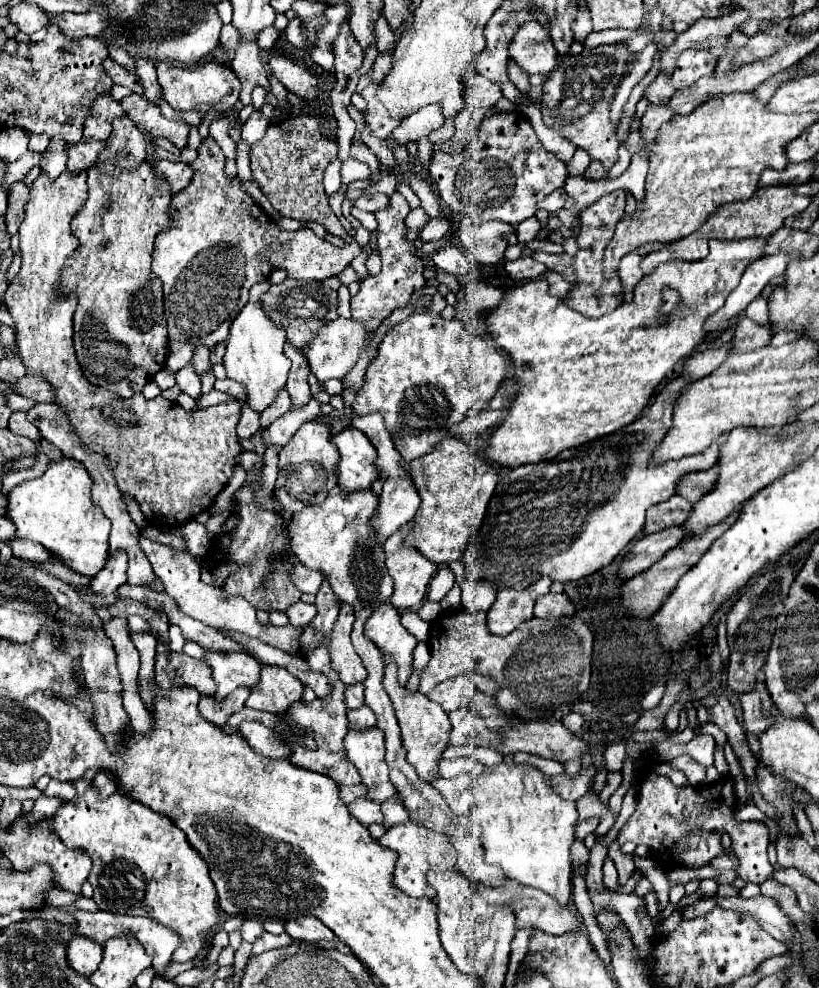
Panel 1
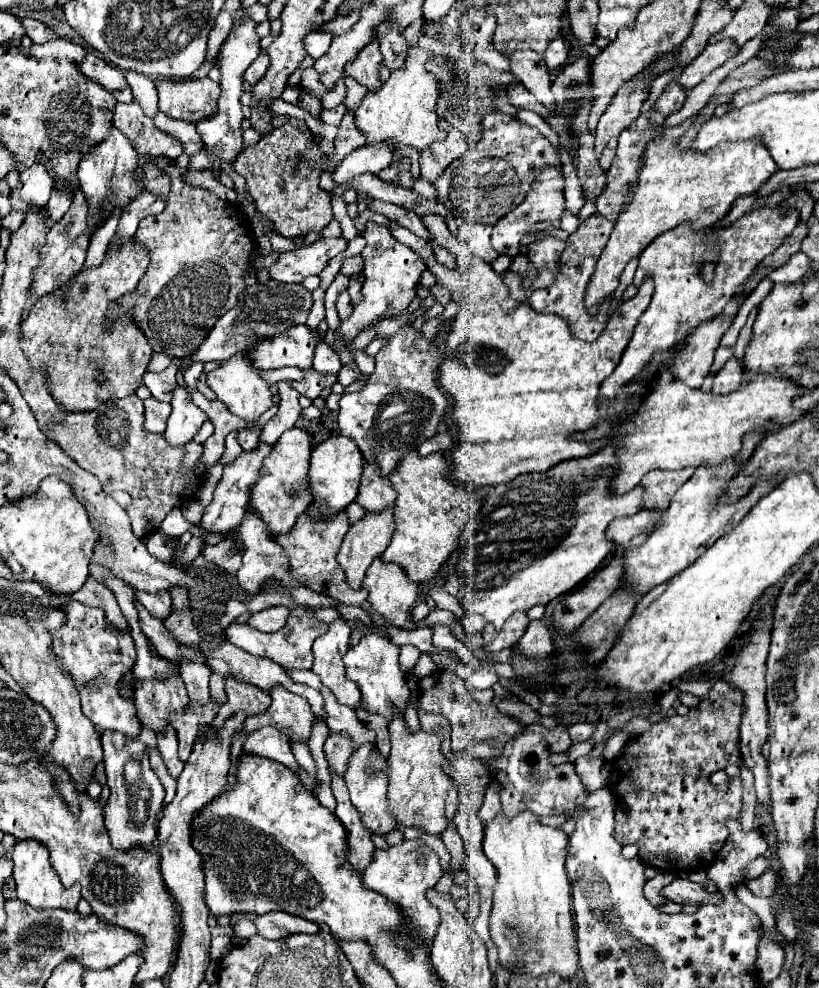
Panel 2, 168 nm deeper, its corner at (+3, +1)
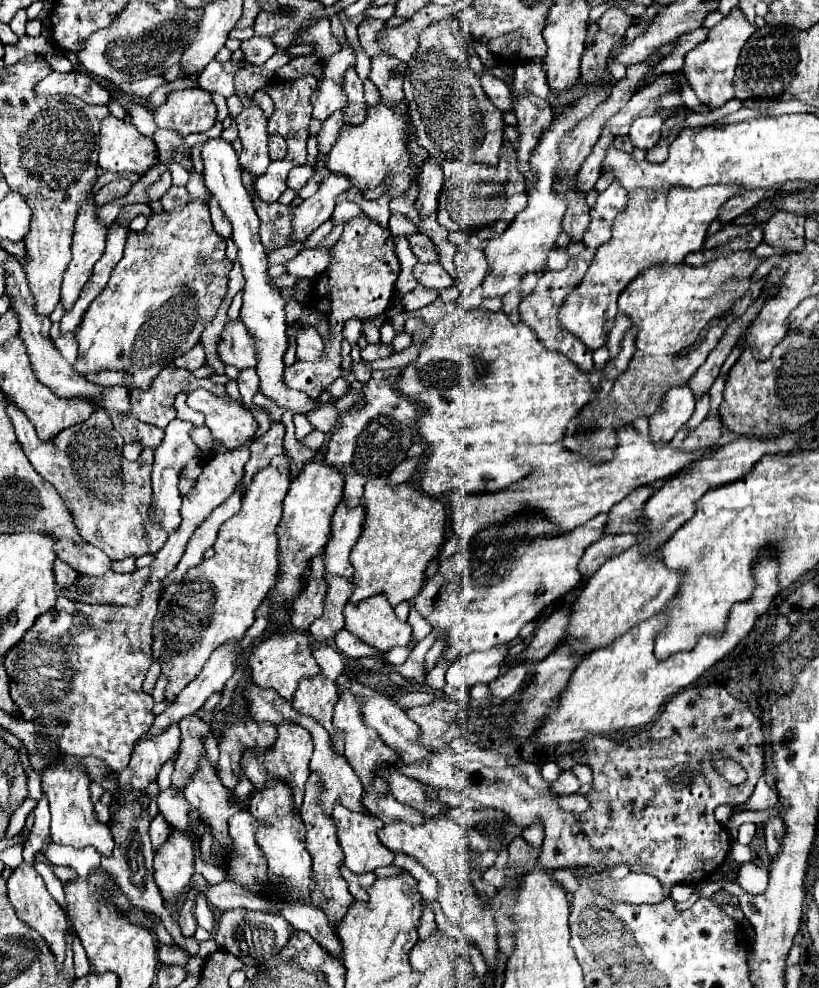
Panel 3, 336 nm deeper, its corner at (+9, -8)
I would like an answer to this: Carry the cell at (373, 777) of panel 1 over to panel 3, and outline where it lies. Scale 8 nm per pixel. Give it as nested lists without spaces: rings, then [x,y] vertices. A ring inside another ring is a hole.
[[[340,798],[338,802],[334,802],[334,812],[332,812],[336,824],[338,824],[338,840],[340,840],[340,846],[344,850],[344,864],[356,872],[356,874],[362,874],[362,872],[372,872],[376,870],[378,866],[388,866],[392,864],[394,860],[394,854],[390,854],[390,850],[386,850],[386,846],[382,846],[382,842],[378,840],[378,828],[384,824],[378,816],[370,816],[368,812],[352,812],[348,810],[346,806],[342,806]]]

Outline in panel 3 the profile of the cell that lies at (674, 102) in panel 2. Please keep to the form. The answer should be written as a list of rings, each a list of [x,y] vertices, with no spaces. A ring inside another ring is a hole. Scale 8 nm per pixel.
[[[656,112],[650,116],[636,118],[628,136],[636,148],[650,150],[662,136],[662,124],[664,124],[664,118]]]

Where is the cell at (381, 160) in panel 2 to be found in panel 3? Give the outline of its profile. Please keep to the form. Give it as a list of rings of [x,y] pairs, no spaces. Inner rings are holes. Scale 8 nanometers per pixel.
[[[330,174],[318,188],[318,192],[306,198],[294,208],[294,240],[304,242],[320,224],[324,224],[336,206],[336,198],[350,188],[350,182],[342,174]]]

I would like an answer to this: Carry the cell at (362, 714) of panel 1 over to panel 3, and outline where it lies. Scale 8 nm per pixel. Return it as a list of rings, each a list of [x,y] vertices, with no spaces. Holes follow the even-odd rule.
[[[312,772],[308,782],[306,782],[306,796],[304,796],[304,802],[302,802],[302,808],[300,808],[300,814],[302,814],[302,820],[306,822],[306,848],[312,856],[312,876],[314,876],[314,890],[310,894],[312,902],[318,904],[330,918],[330,924],[336,926],[342,916],[346,914],[348,906],[354,902],[354,898],[350,896],[348,888],[346,888],[346,880],[340,876],[338,872],[338,864],[342,862],[344,854],[342,854],[342,848],[338,846],[338,828],[334,826],[334,818],[330,814],[326,814],[322,810],[322,802],[320,802],[320,796],[324,792],[324,786],[322,786],[322,776]]]

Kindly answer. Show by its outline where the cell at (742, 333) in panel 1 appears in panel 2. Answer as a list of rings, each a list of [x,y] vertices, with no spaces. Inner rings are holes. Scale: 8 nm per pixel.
[[[738,359],[726,361],[726,365],[722,367],[722,371],[714,377],[712,393],[716,393],[716,395],[728,395],[728,393],[734,393],[736,389],[740,389],[742,377],[744,377],[742,361],[738,361]]]

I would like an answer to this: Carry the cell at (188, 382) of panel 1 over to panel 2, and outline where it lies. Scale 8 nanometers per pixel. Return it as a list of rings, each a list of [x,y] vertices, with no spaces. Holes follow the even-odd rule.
[[[180,387],[174,391],[174,399],[170,401],[170,405],[172,413],[168,417],[164,439],[172,447],[182,447],[188,441],[192,441],[194,435],[200,431],[202,423],[206,421],[206,413],[198,409],[190,401],[190,395]]]

